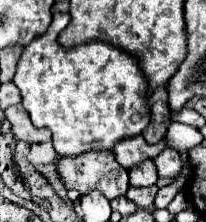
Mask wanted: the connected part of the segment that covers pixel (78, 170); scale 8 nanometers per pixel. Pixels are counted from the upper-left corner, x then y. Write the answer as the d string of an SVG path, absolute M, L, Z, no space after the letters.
M85 152L75 158L59 158L57 172L65 188L79 190L79 194L99 190L113 200L129 188L129 172L117 164L113 152Z

